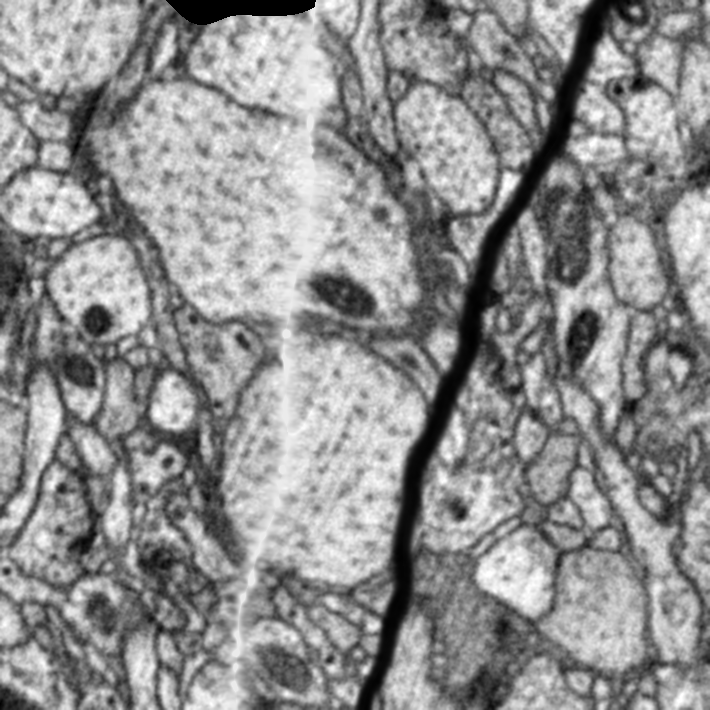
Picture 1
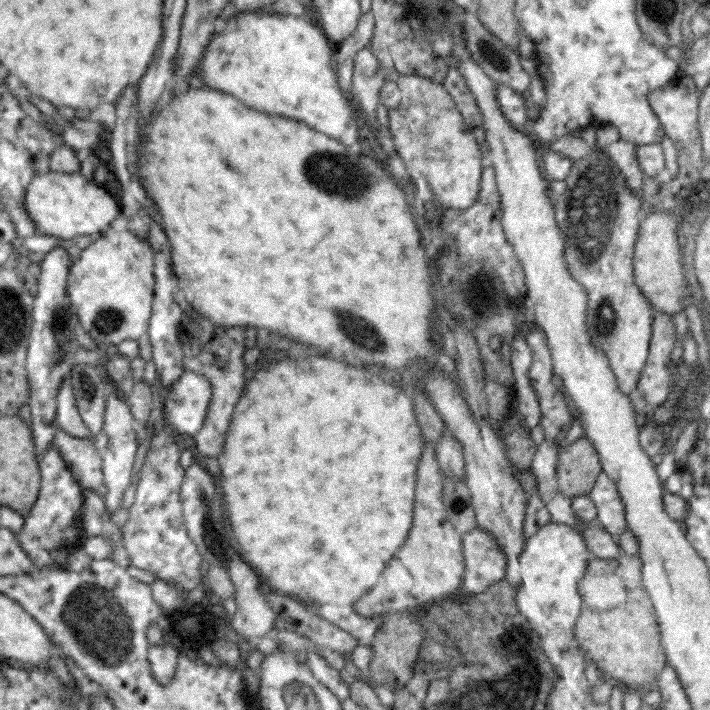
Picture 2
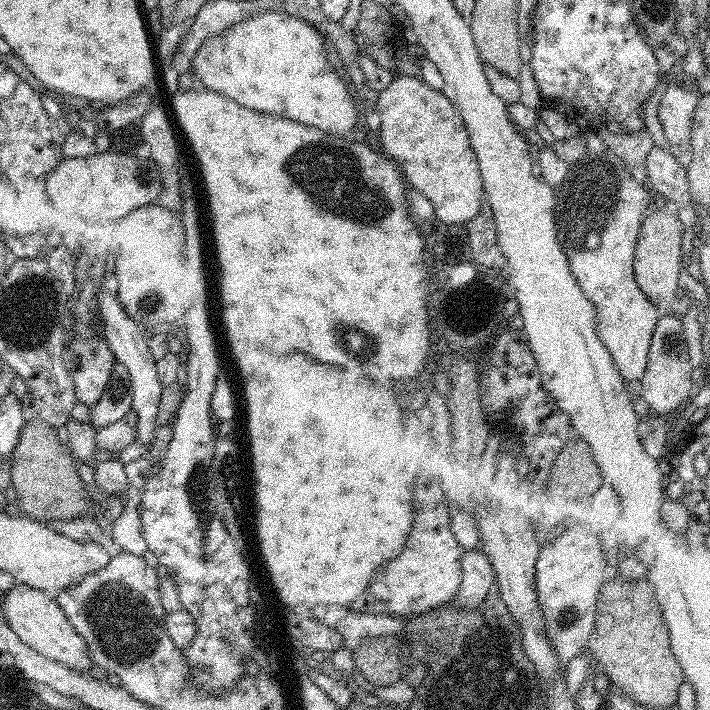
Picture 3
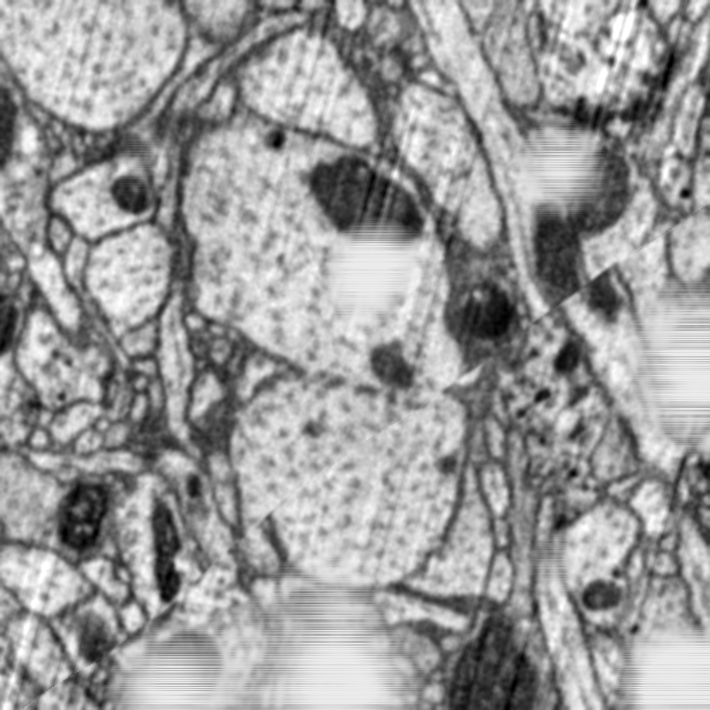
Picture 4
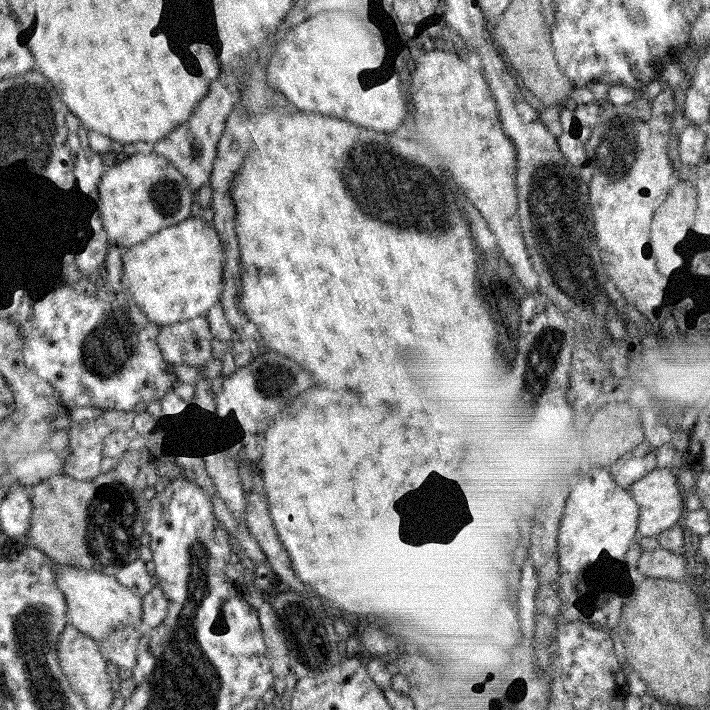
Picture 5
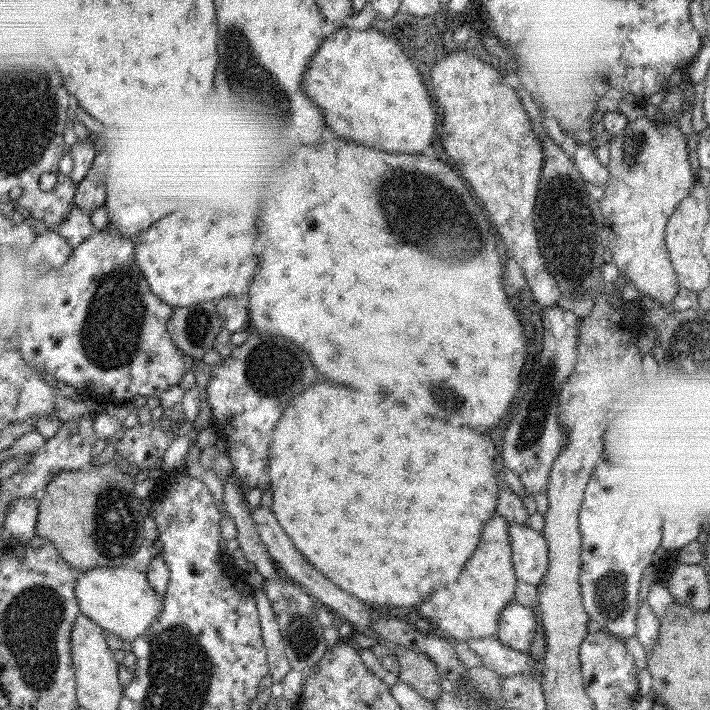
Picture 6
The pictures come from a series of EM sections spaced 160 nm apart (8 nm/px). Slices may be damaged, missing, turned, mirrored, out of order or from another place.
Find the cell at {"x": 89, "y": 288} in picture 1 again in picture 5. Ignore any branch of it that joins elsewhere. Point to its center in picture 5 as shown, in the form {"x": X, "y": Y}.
{"x": 177, "y": 275}

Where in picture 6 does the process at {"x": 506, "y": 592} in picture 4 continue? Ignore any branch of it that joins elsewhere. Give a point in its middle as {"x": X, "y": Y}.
{"x": 517, "y": 625}

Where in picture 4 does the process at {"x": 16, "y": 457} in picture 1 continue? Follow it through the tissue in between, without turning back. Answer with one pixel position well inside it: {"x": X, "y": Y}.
{"x": 73, "y": 519}

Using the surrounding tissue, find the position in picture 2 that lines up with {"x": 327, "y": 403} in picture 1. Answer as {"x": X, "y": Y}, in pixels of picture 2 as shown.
{"x": 308, "y": 415}

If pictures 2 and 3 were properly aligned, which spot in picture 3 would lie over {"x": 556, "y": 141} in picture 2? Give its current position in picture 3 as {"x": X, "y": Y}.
{"x": 544, "y": 149}

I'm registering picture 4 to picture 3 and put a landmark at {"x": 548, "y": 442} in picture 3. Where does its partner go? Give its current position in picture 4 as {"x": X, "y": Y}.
{"x": 577, "y": 434}

